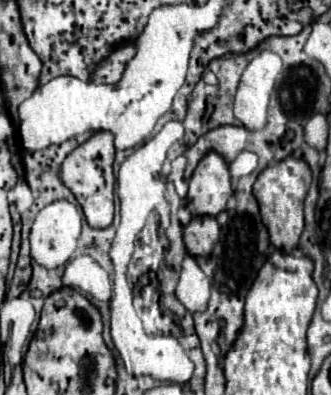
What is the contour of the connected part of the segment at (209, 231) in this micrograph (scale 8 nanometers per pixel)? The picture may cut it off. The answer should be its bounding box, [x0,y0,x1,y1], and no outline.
[184,216,220,256]

